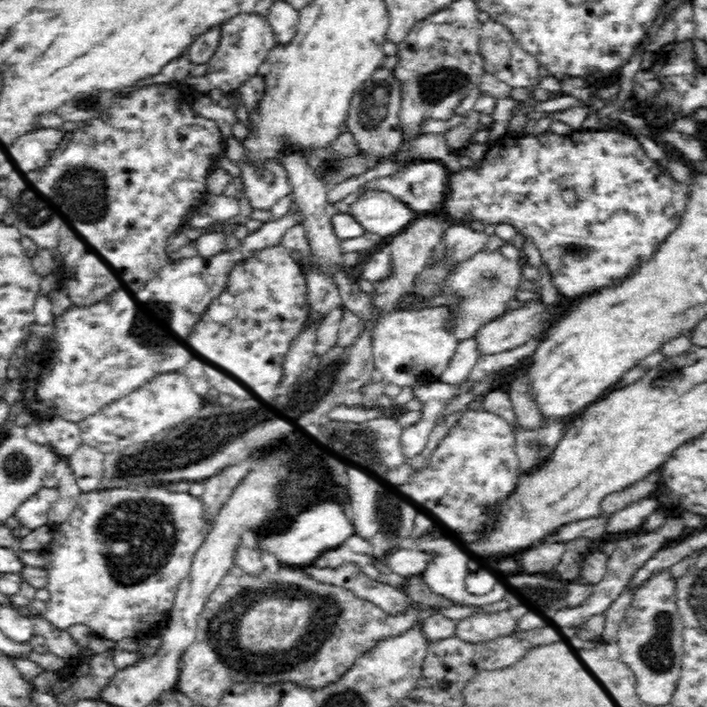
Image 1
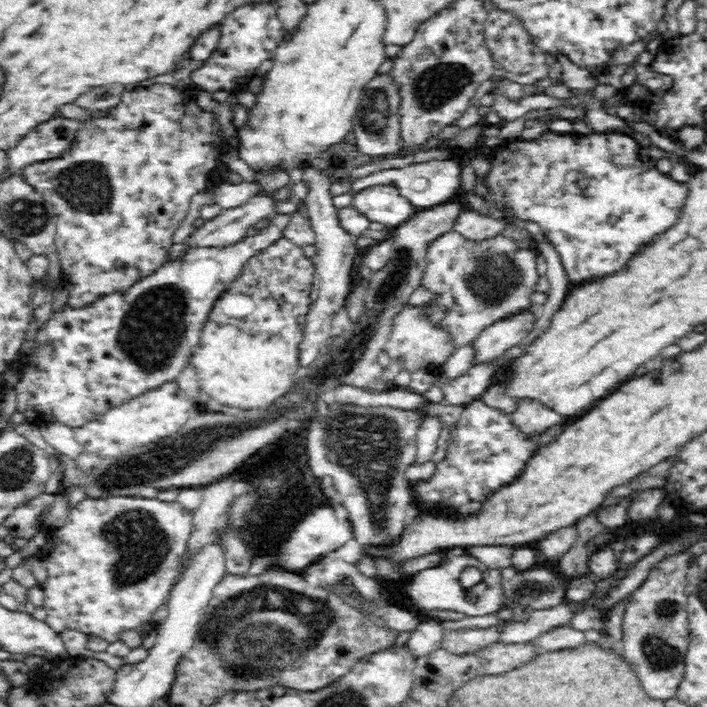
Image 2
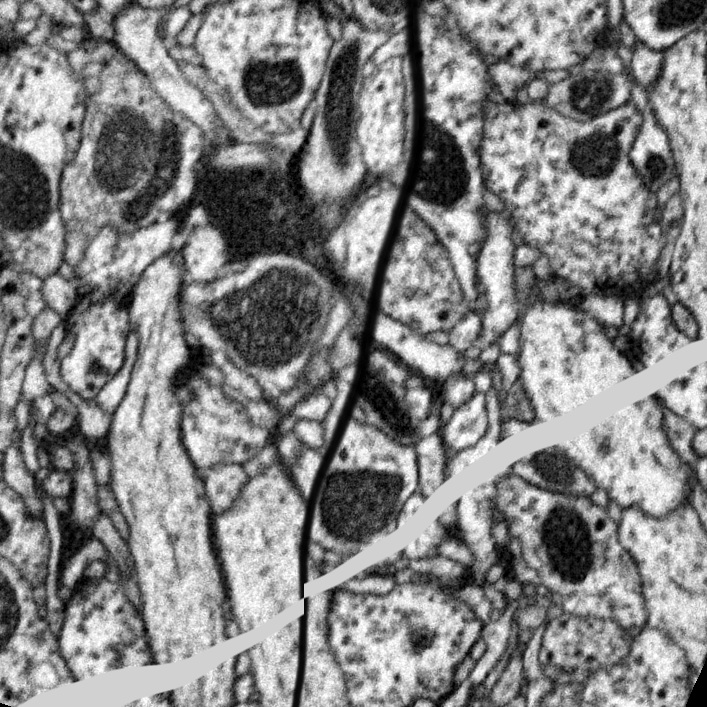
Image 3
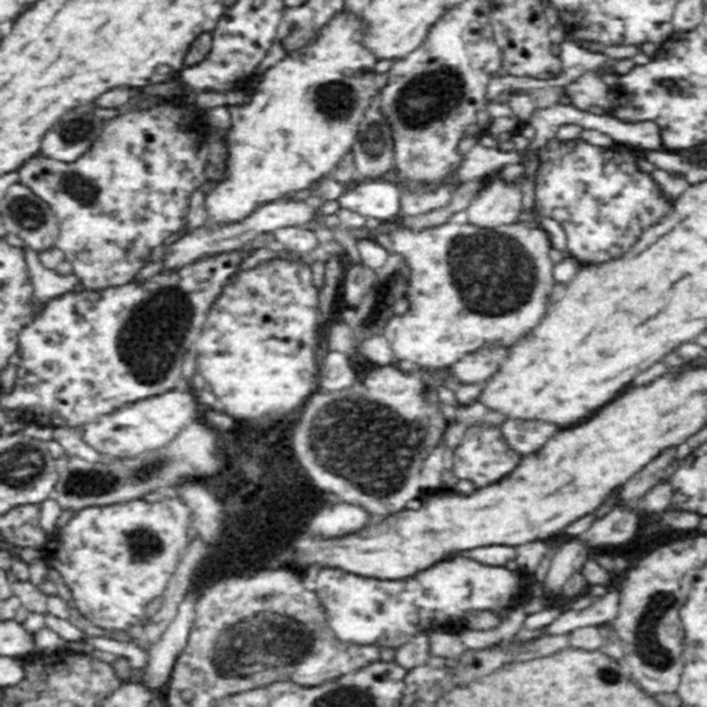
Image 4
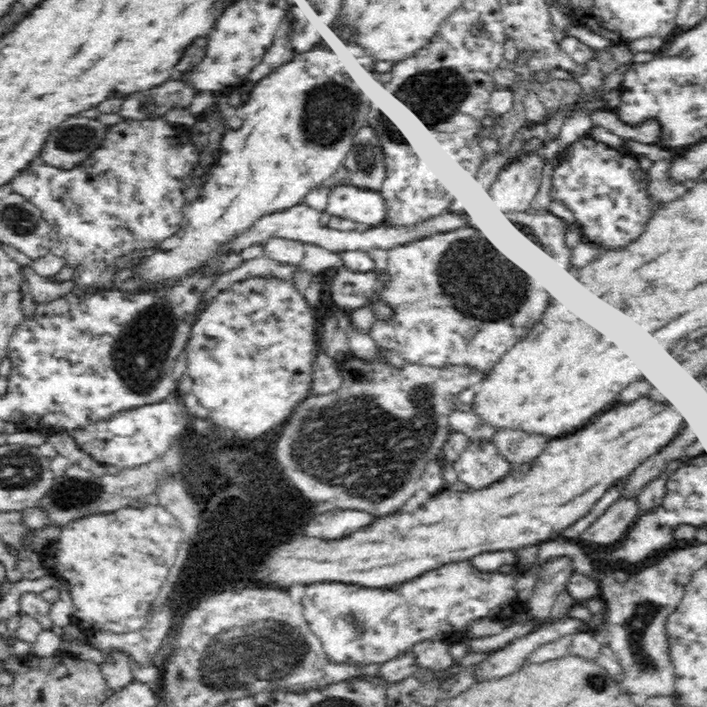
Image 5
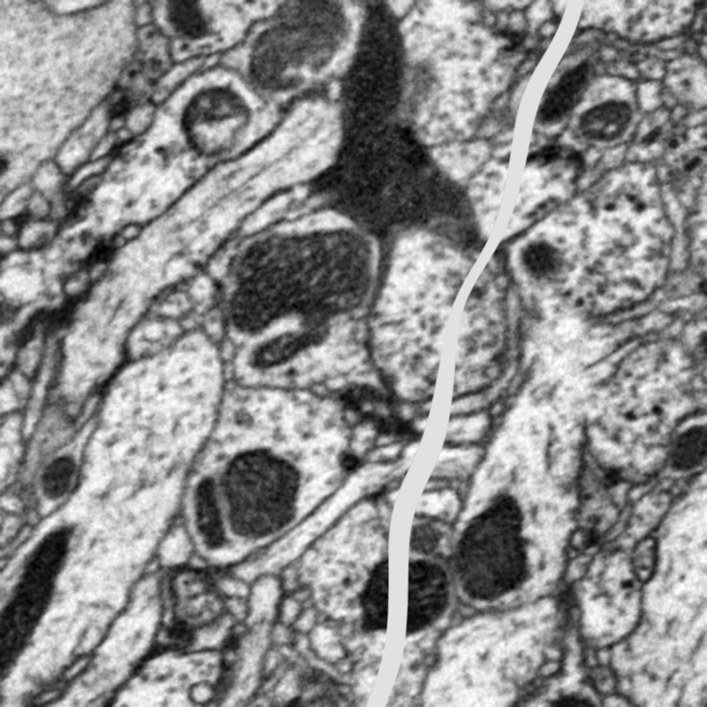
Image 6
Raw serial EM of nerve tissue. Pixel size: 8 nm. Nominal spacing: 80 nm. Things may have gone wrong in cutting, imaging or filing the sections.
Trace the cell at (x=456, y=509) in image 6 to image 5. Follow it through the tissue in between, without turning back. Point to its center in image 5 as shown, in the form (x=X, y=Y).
(x=357, y=204)

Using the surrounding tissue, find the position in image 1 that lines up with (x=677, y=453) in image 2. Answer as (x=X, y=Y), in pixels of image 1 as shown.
(x=671, y=460)

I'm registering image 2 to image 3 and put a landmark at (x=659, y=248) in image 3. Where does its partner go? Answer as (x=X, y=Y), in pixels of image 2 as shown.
(x=143, y=97)

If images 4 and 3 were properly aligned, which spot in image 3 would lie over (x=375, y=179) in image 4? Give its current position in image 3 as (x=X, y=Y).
(x=491, y=429)

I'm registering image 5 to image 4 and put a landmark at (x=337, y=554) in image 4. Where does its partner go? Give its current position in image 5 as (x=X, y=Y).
(x=327, y=563)

